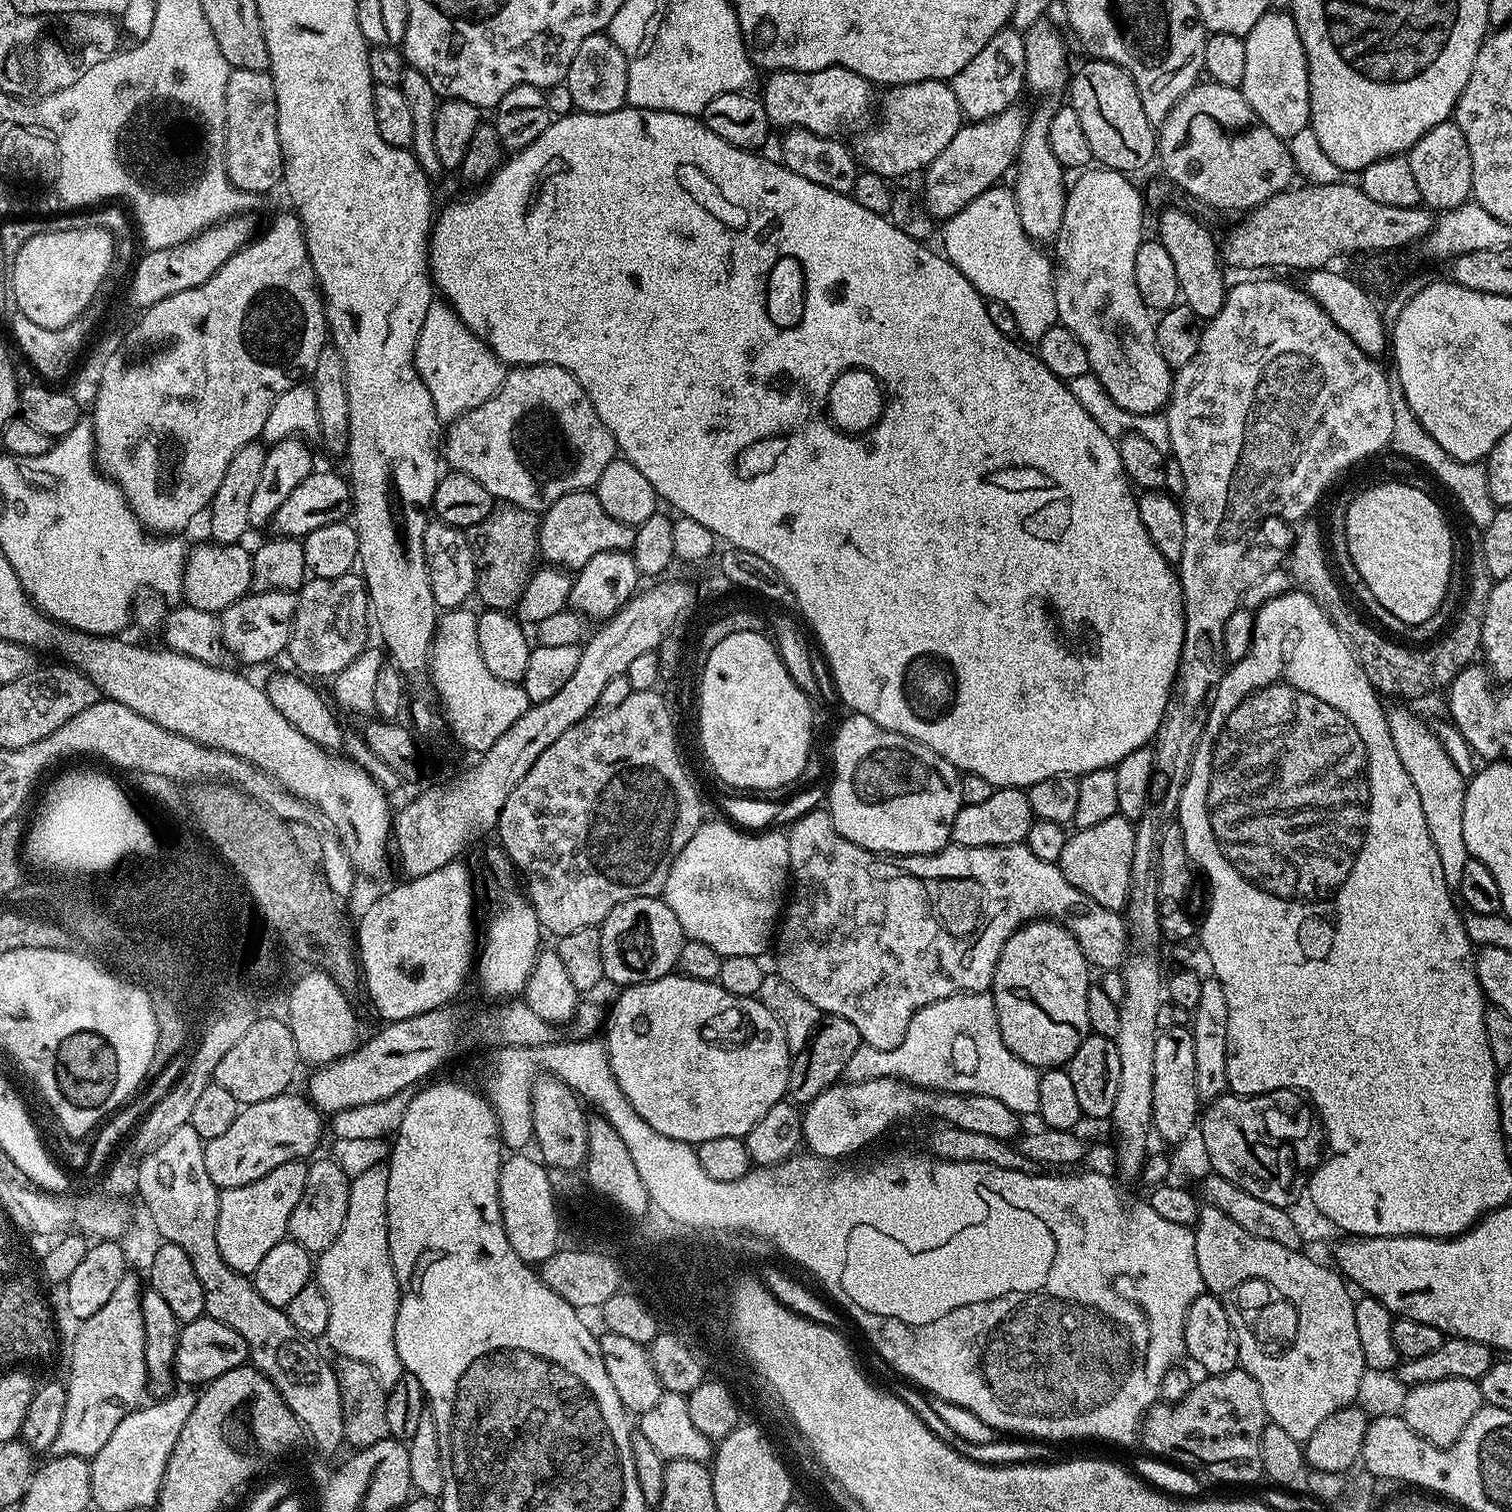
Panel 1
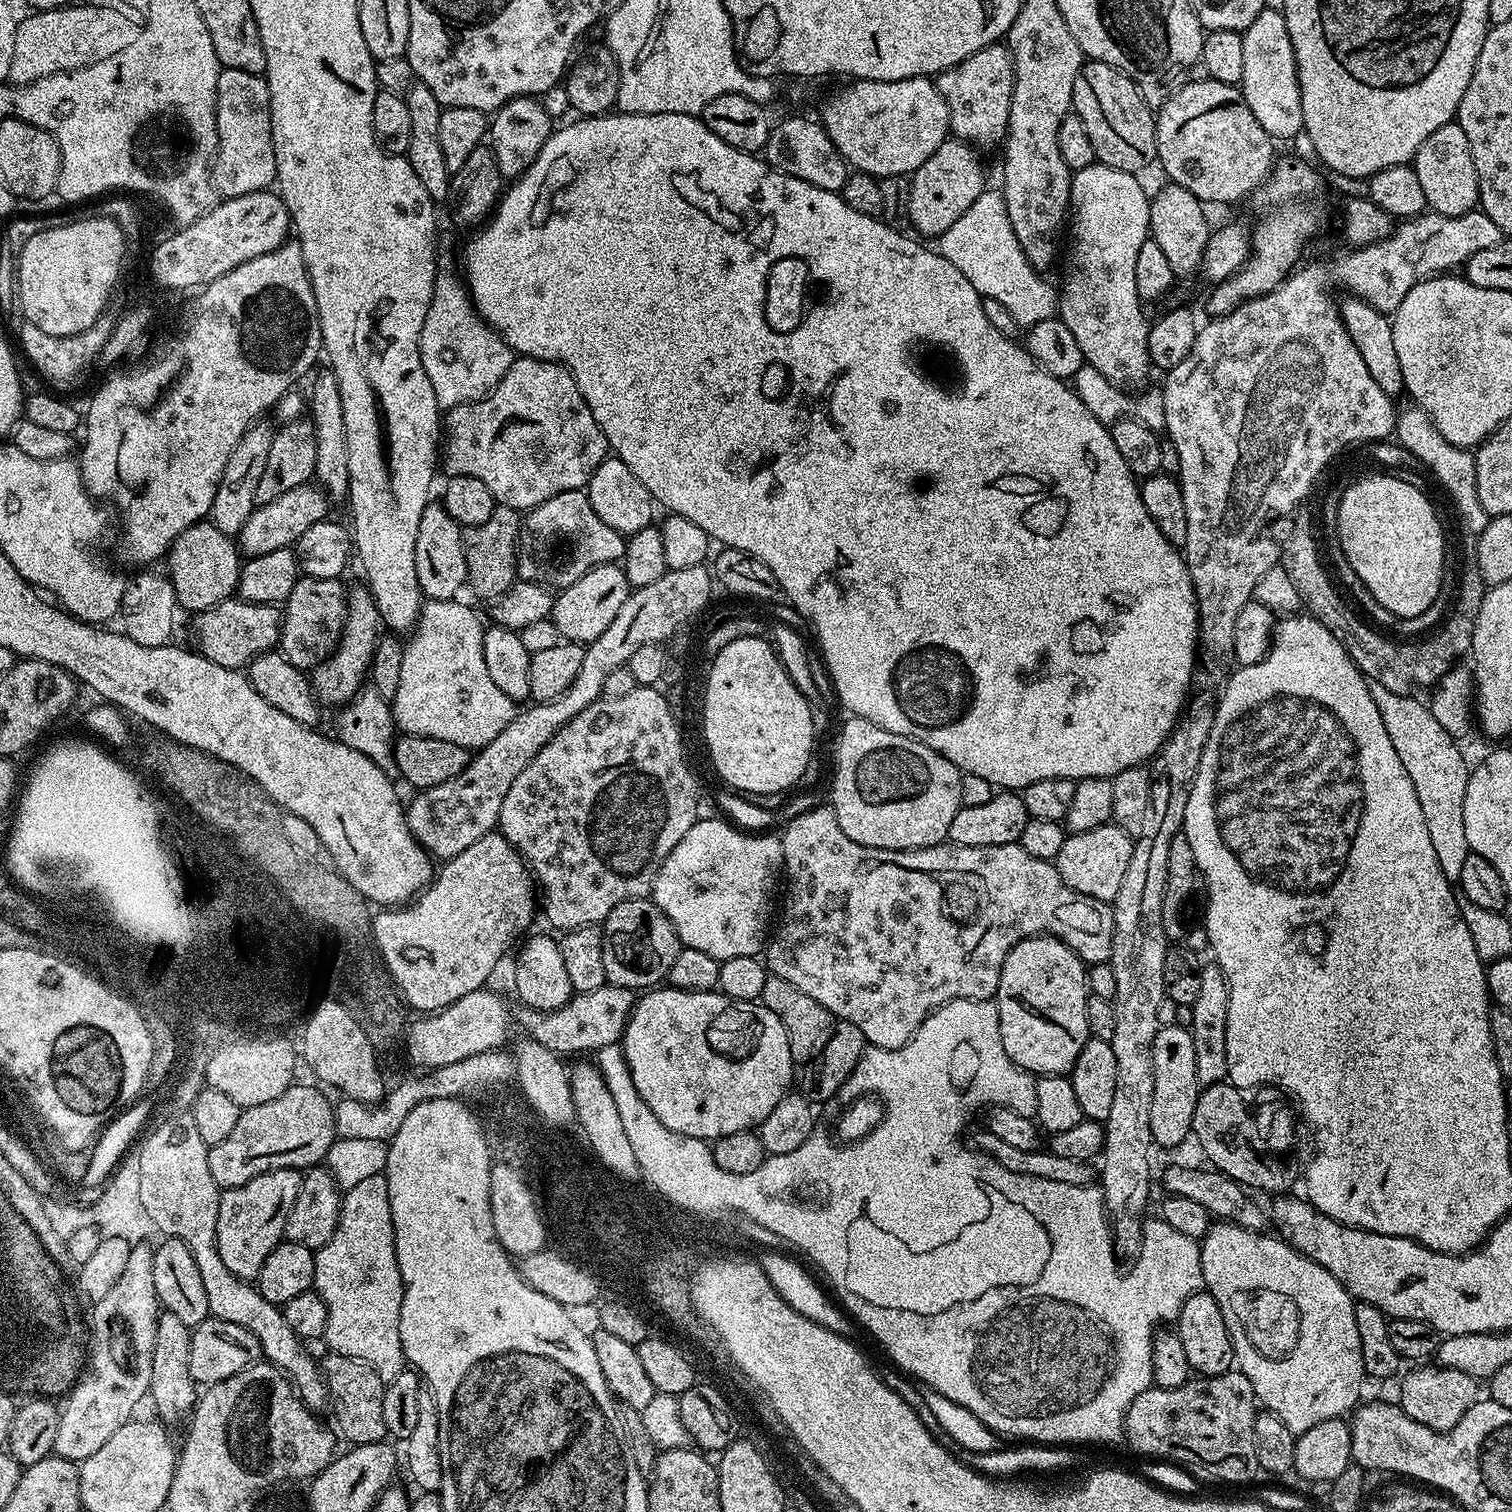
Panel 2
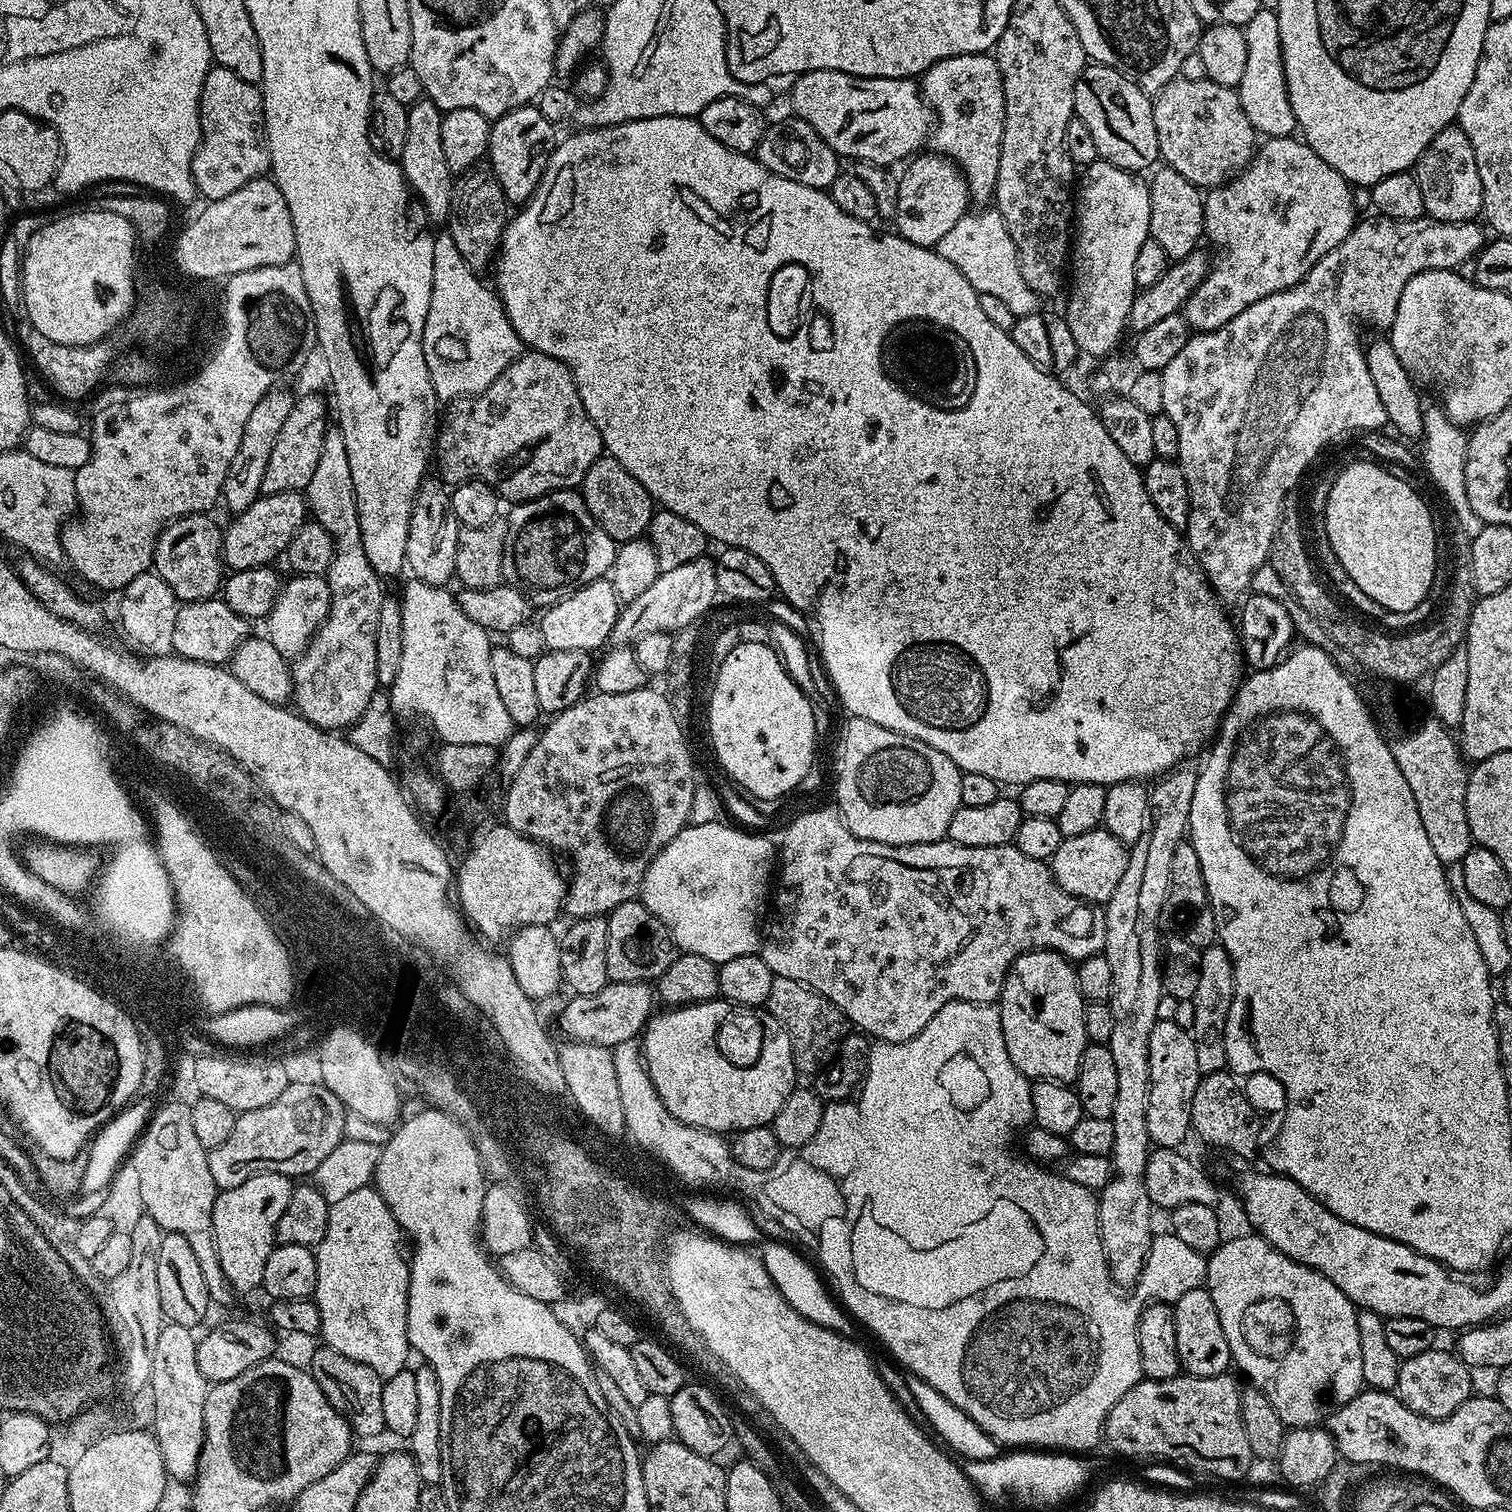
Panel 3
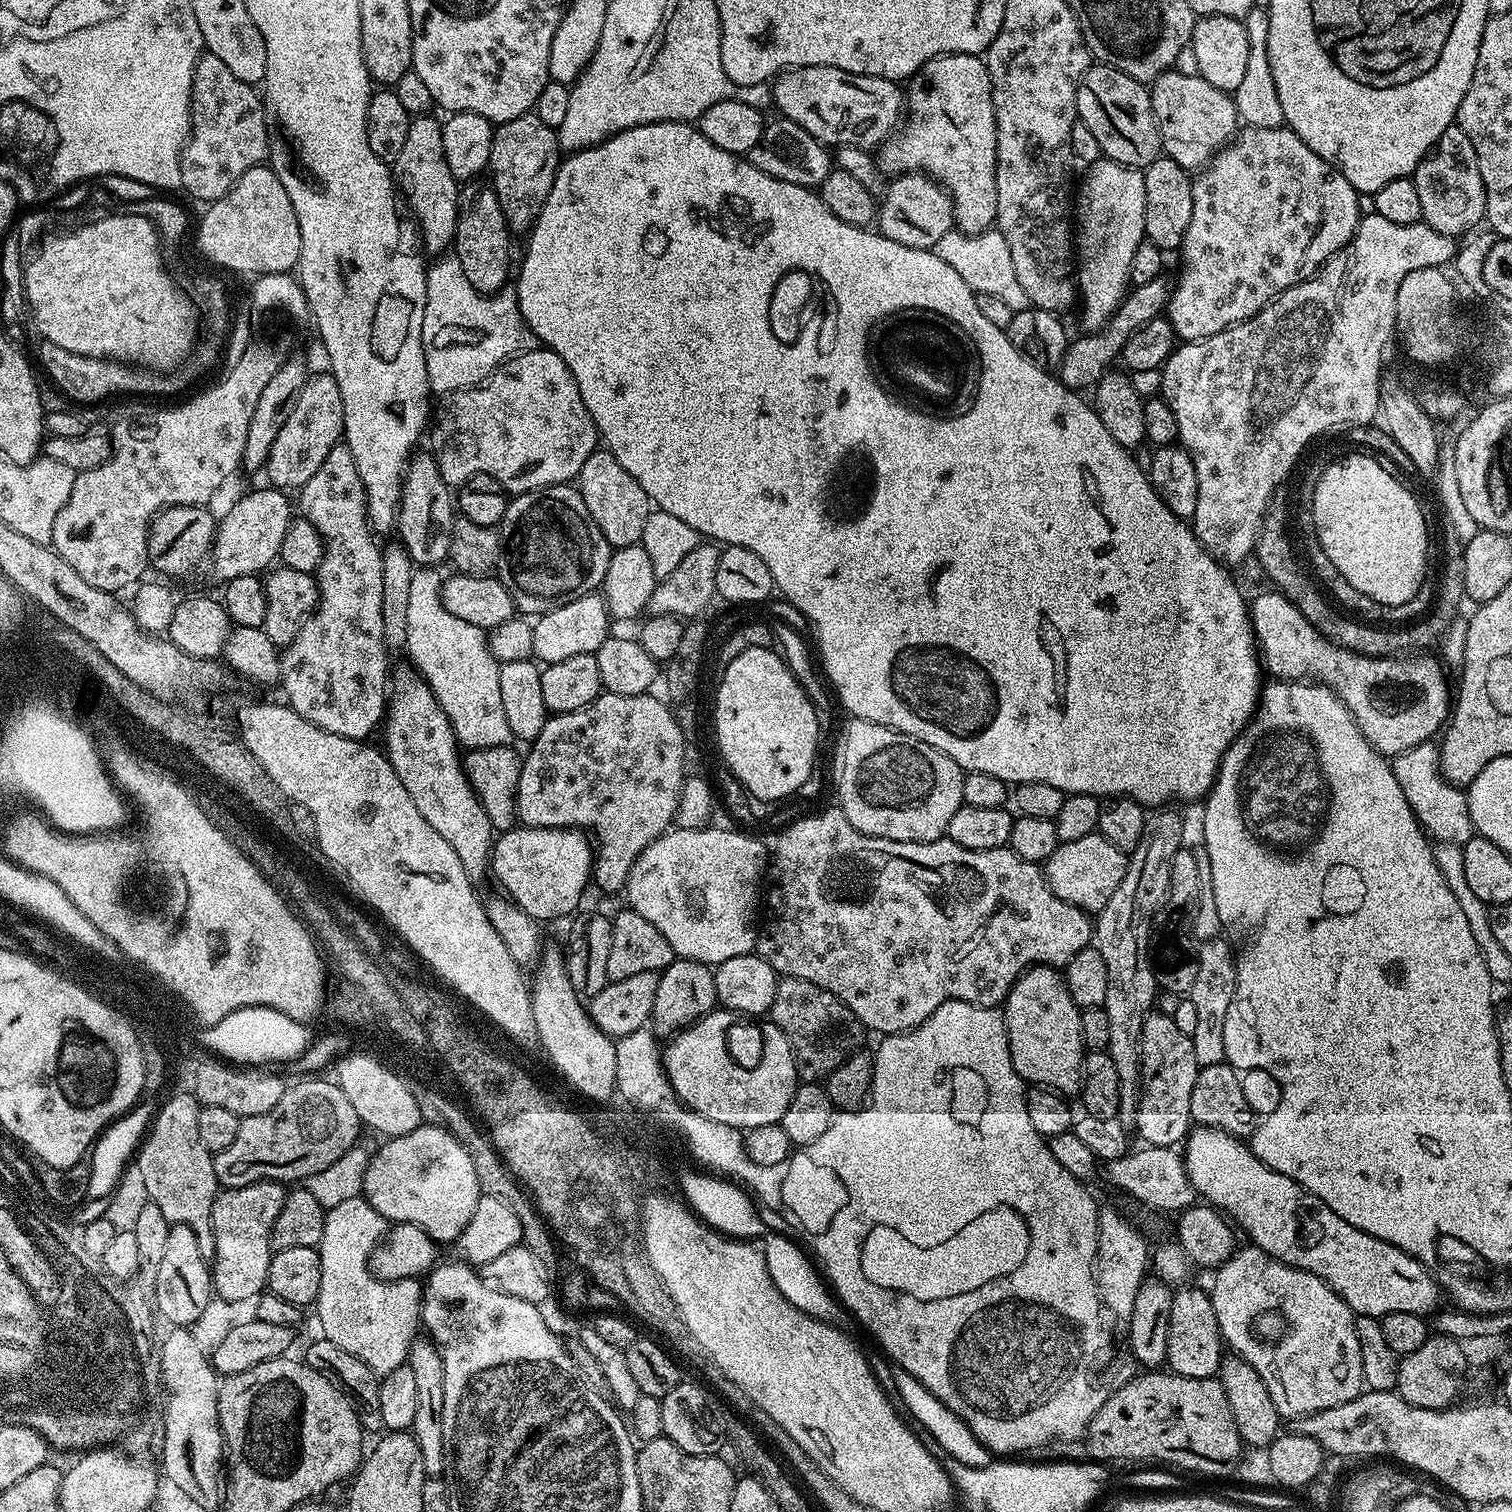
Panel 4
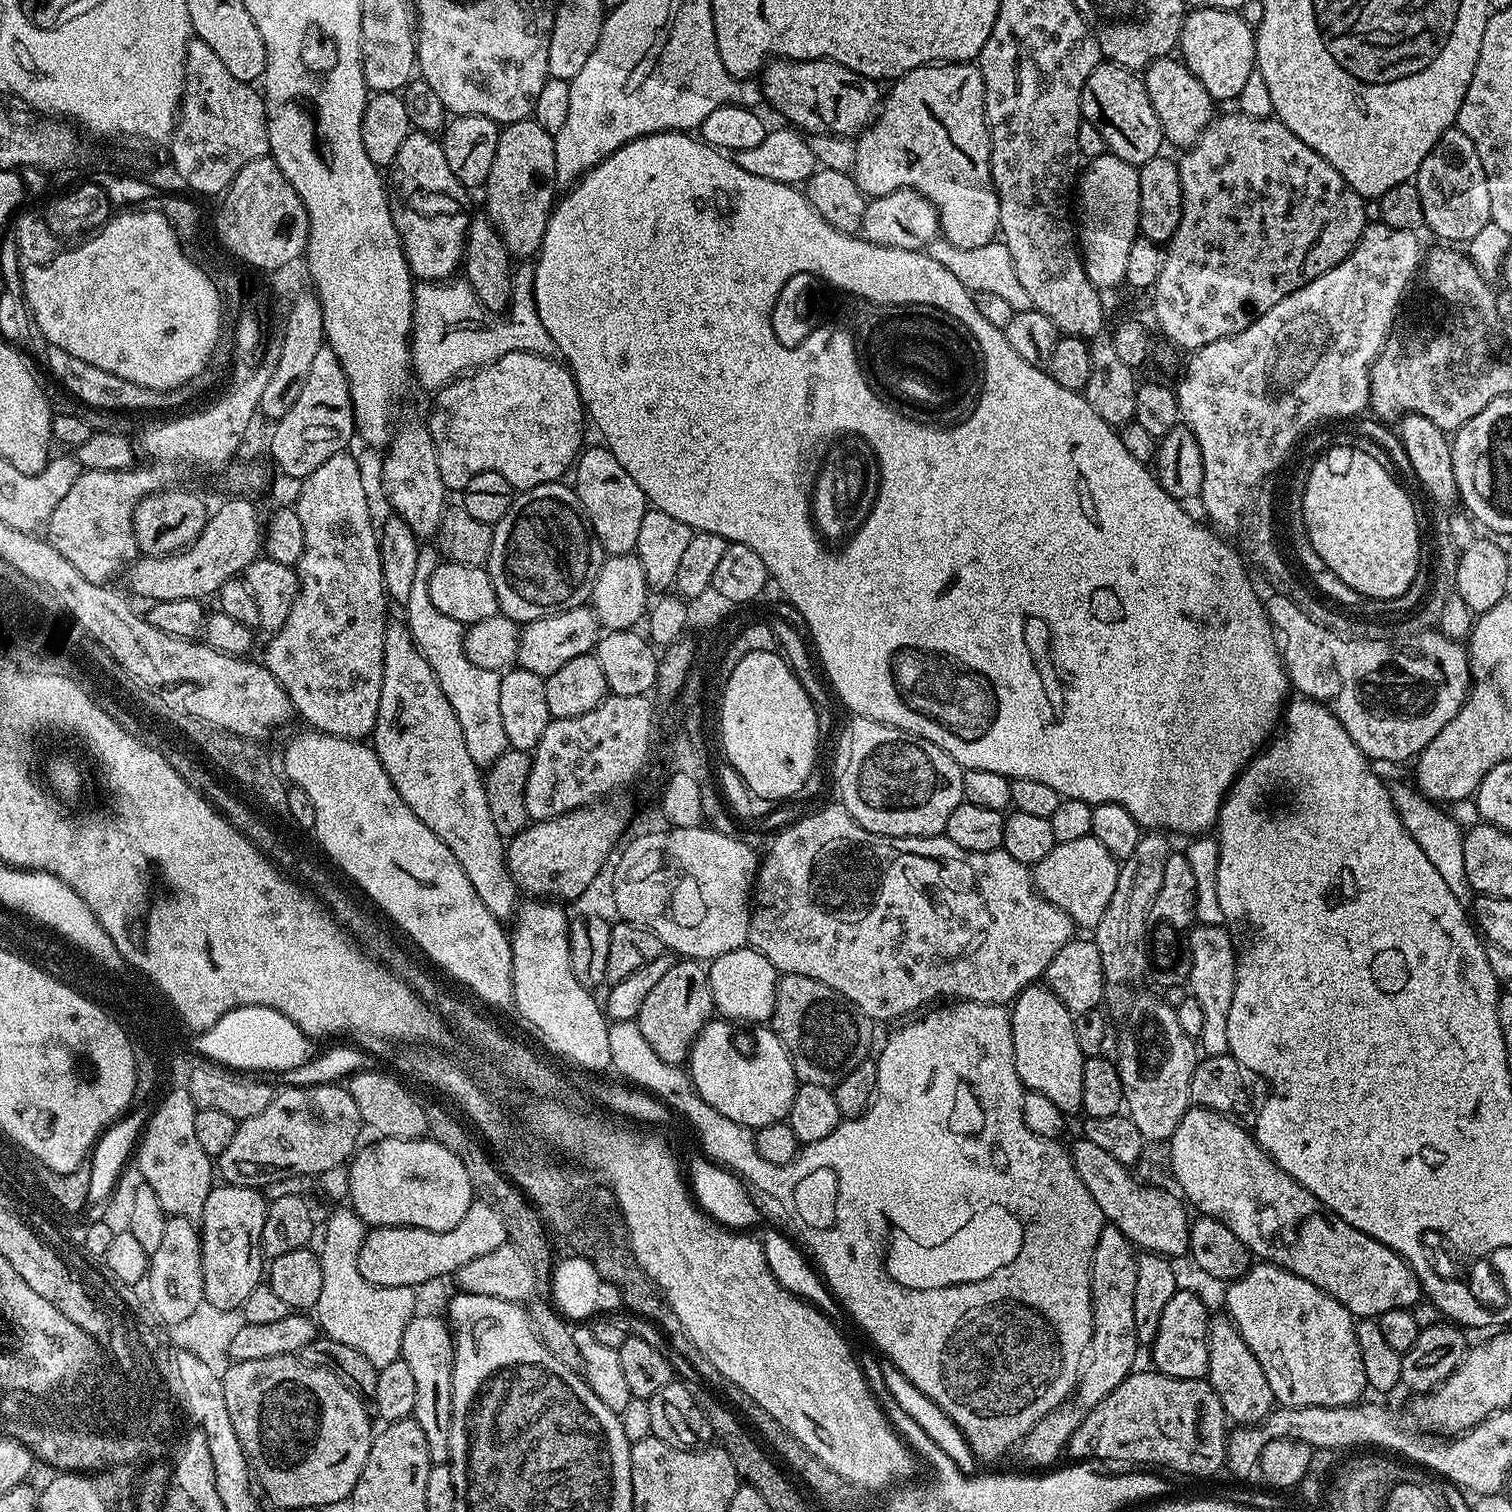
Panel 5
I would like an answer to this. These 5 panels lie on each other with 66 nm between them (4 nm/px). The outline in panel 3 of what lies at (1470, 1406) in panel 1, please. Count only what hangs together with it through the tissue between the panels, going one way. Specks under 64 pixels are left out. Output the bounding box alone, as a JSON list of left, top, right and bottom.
[1394,1346,1474,1419]

